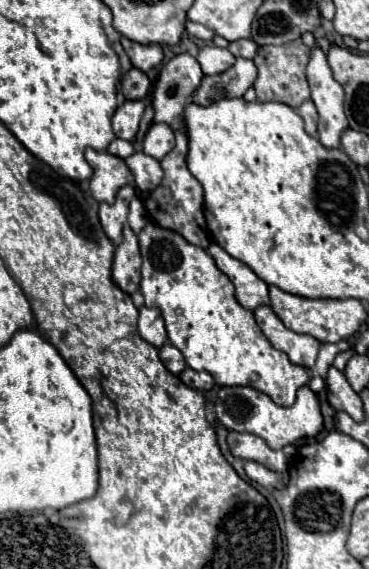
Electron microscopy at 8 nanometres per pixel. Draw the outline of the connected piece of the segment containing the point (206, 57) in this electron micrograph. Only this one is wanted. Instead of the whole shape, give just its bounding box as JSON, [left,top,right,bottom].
[197,46,235,76]

